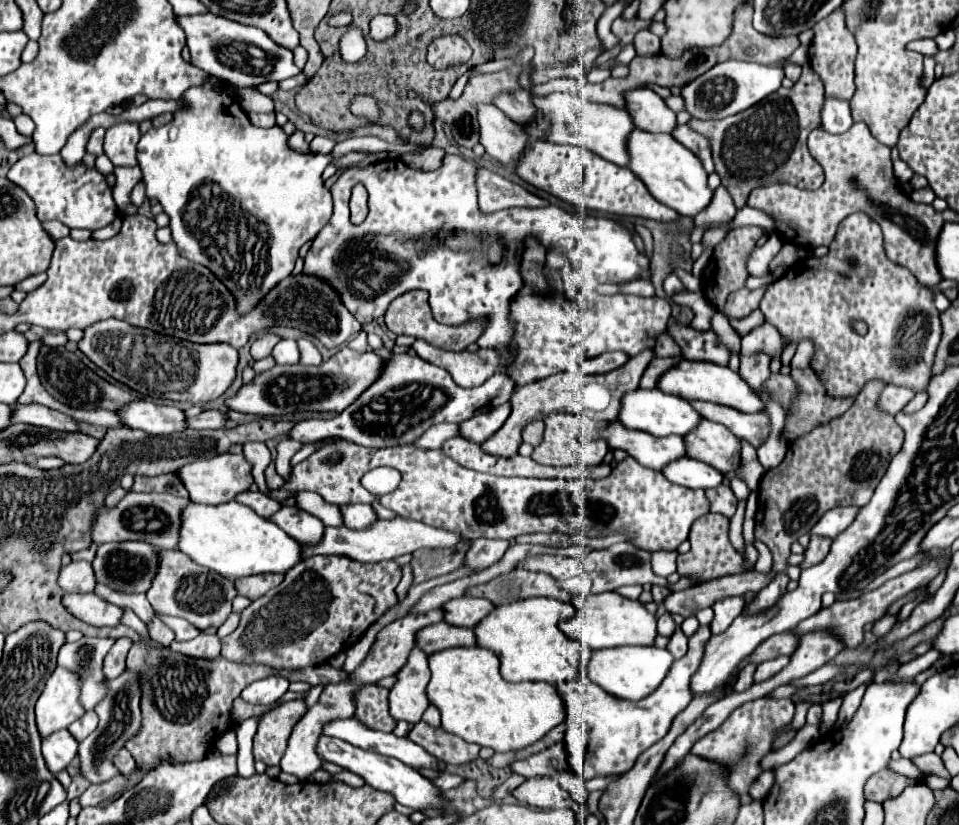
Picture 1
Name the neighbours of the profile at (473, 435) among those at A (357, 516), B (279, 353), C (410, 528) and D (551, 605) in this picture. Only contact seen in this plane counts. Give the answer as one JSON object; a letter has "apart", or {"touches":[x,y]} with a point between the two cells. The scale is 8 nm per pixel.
{"A":"apart","B":"apart","C":"apart","D":"apart"}

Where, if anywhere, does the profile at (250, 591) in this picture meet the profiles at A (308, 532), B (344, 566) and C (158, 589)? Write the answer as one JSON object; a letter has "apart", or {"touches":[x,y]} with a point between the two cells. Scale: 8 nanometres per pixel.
{"A":"apart","B":{"touches":[270,589]},"C":{"touches":[234,587]}}

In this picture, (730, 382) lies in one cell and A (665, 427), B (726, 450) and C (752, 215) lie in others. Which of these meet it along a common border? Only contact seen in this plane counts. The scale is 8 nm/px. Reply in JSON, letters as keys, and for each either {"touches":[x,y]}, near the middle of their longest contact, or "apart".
{"A":{"touches":[673,394]},"B":"apart","C":"apart"}

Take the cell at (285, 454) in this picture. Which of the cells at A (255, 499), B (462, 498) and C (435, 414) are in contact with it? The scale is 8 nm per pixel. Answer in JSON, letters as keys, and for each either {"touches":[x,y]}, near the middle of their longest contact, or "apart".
{"A":"apart","B":{"touches":[289,476]},"C":{"touches":[296,439]}}

